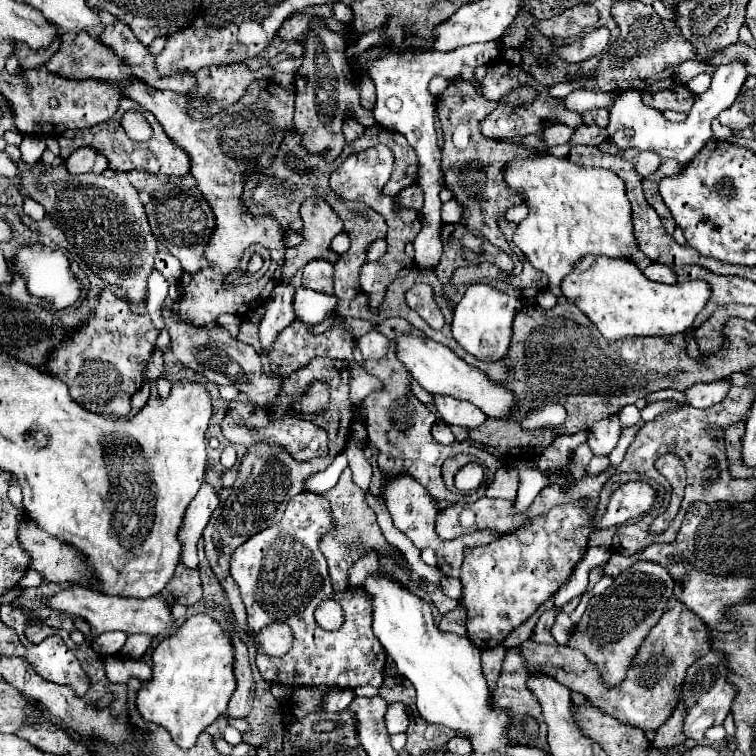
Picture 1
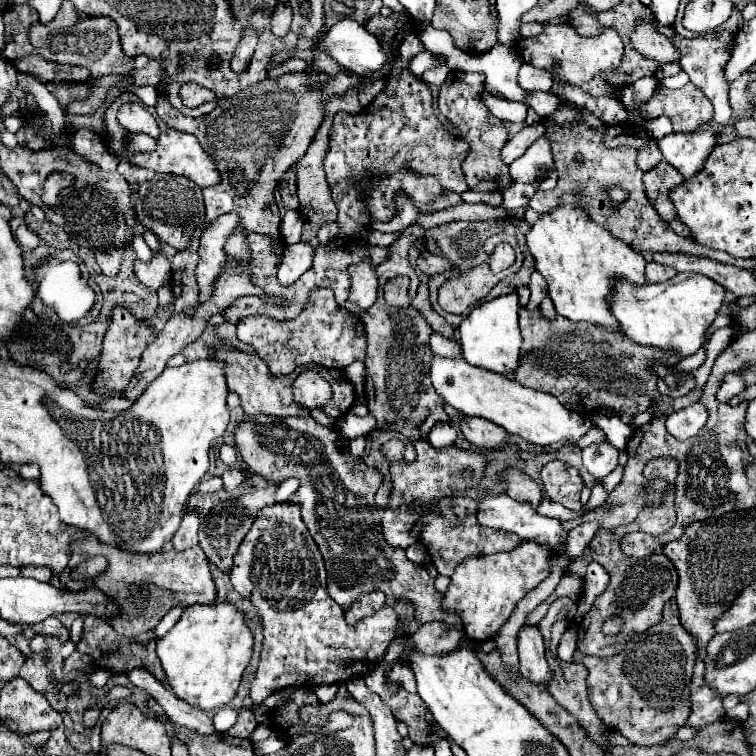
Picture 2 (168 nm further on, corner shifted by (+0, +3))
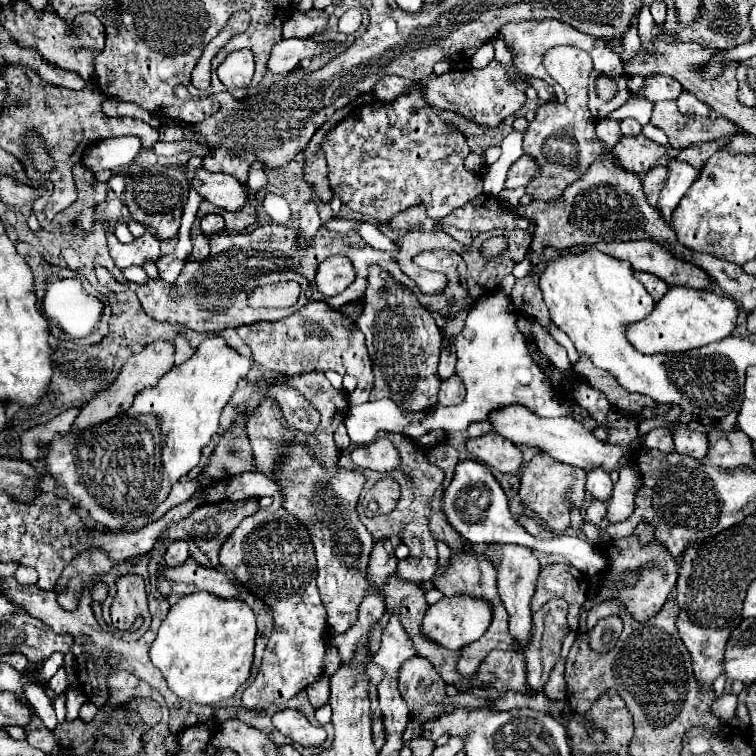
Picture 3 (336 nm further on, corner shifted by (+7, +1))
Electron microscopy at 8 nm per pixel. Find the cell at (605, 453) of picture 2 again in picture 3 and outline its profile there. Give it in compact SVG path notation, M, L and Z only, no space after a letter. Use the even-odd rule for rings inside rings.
M596 467L596 469L590 469L586 473L586 489L592 497L600 499L600 501L608 501L610 499L610 493L612 493L612 479L610 479L610 473Z

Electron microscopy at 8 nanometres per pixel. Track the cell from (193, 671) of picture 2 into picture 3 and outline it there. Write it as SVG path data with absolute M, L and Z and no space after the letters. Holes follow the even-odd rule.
M194 593L184 595L176 605L170 607L150 647L150 659L162 671L170 691L174 691L180 699L194 701L200 705L216 705L220 701L230 699L236 693L236 689L248 679L254 655L254 639L256 619L246 603L238 599L212 597L208 593Z

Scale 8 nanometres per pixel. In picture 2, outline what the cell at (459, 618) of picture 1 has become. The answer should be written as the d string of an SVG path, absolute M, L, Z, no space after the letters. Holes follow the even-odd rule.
M425 623L413 633L415 651L423 651L423 655L447 655L451 653L461 635L455 627L445 627L443 623Z

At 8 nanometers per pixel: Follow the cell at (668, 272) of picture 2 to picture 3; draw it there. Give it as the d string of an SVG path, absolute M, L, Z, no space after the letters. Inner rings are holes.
M636 271L636 279L640 279L646 287L646 291L654 297L654 299L660 299L666 291L668 291L668 283L666 281L660 281L660 277L652 275L652 273L646 273L646 271Z

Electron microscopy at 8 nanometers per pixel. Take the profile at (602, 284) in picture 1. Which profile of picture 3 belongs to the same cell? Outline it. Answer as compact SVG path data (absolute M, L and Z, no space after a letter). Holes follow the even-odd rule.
M672 285L668 293L656 301L654 311L648 317L626 327L626 339L634 349L646 355L682 353L728 337L734 331L736 317L738 305L734 299L684 285Z

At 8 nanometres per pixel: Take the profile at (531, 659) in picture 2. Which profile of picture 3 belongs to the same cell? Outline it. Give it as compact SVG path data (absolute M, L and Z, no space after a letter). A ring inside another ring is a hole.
M492 543L486 547L486 555L492 559L494 565L498 565L498 593L500 593L500 599L502 599L508 615L510 615L510 635L518 643L518 651L524 651L528 647L528 643L532 639L532 631L534 631L530 599L532 599L534 589L536 589L540 563L530 549L524 549L520 545Z

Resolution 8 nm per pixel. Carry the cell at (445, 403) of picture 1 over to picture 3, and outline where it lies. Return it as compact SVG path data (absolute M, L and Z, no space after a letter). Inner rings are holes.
M490 431L480 437L472 437L466 441L466 451L482 461L488 467L494 467L502 473L518 473L522 463L522 451L502 435Z

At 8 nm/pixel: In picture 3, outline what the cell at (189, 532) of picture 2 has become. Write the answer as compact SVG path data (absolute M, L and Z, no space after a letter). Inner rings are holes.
M170 541L168 543L168 549L164 553L164 563L166 565L180 565L188 559L188 543L186 541Z

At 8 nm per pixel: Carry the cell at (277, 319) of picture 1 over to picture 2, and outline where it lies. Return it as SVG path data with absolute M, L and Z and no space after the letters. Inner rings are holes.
M299 241L295 245L287 245L285 253L283 253L283 261L279 265L279 281L283 285L291 285L295 283L309 267L313 261L313 247L307 241Z

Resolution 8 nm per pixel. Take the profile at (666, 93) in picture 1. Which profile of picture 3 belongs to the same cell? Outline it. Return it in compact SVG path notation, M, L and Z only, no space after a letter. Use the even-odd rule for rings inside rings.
M676 99L654 103L652 119L656 127L660 127L674 149L696 145L702 141L712 141L718 137L726 137L730 133L738 133L740 127L728 121L726 117L698 117L680 113Z

